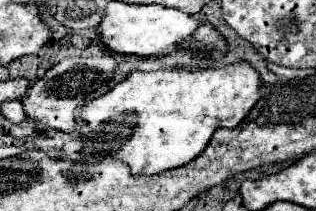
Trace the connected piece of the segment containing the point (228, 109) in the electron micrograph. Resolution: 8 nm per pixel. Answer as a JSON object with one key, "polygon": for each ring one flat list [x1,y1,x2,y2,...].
{"polygon":[[239,60,223,68,205,68,205,70,167,68,167,66,153,72,133,70,133,74,129,74,113,90,83,106,81,118,87,124,81,134,85,140,83,154,95,154,95,152,115,154,117,158,123,158,123,162,127,162,131,166,131,172,135,174,159,174,163,170,183,166,205,150,217,128,239,126,239,122,259,102,261,84,263,82,259,72,247,60]]}

